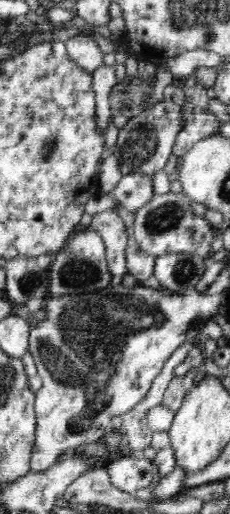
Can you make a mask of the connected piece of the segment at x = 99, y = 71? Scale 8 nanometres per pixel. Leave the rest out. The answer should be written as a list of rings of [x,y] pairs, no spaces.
[[[103,63],[91,73],[91,76],[95,91],[96,124],[98,124],[96,130],[100,134],[104,134],[111,118],[108,95],[113,85],[117,83],[116,73],[113,66],[107,66]]]

